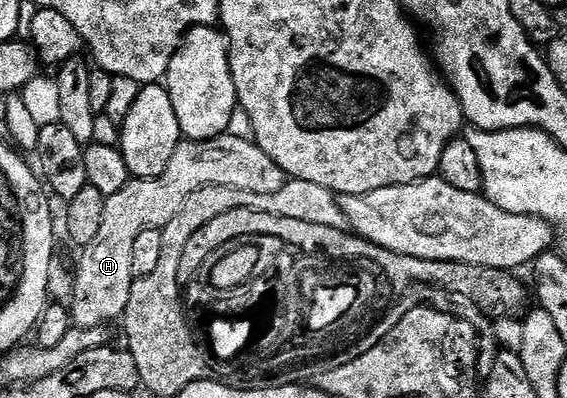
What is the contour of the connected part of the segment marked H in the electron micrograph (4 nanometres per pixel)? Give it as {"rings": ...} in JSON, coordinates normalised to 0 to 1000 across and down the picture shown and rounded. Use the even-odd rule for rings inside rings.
{"rings":[[[406,334],[384,339],[369,354],[340,354],[339,349],[317,354],[305,384],[305,405],[298,405],[298,425],[284,445],[268,450],[231,447],[220,475],[189,492],[185,535],[178,553],[178,575],[157,616],[145,623],[139,651],[139,676],[132,686],[132,734],[125,741],[122,779],[125,809],[136,822],[180,822],[196,817],[196,809],[215,804],[220,766],[228,766],[228,736],[240,696],[235,686],[235,613],[242,595],[256,585],[256,575],[286,575],[312,545],[319,515],[333,505],[347,475],[362,475],[369,465],[397,465],[404,475],[434,475],[437,485],[489,485],[496,465],[503,465],[510,442],[443,349],[411,344]]]}

